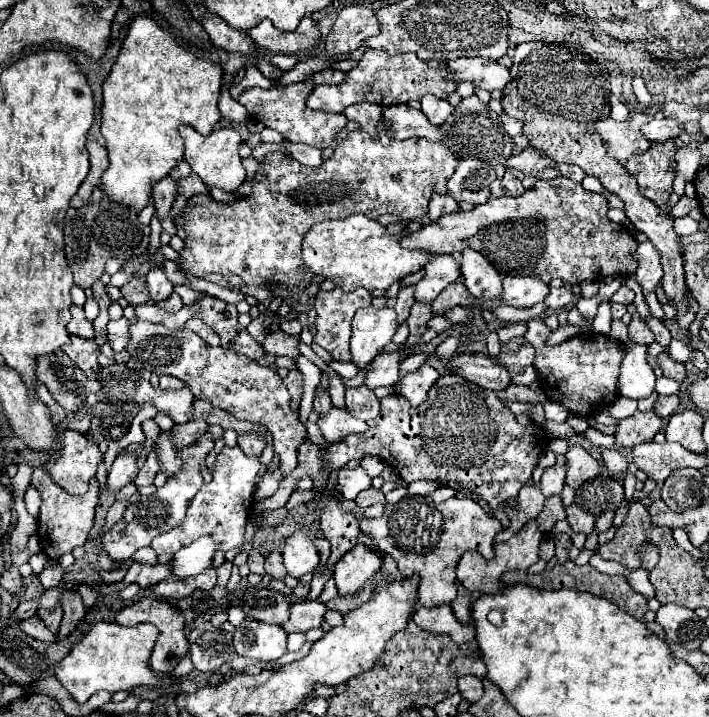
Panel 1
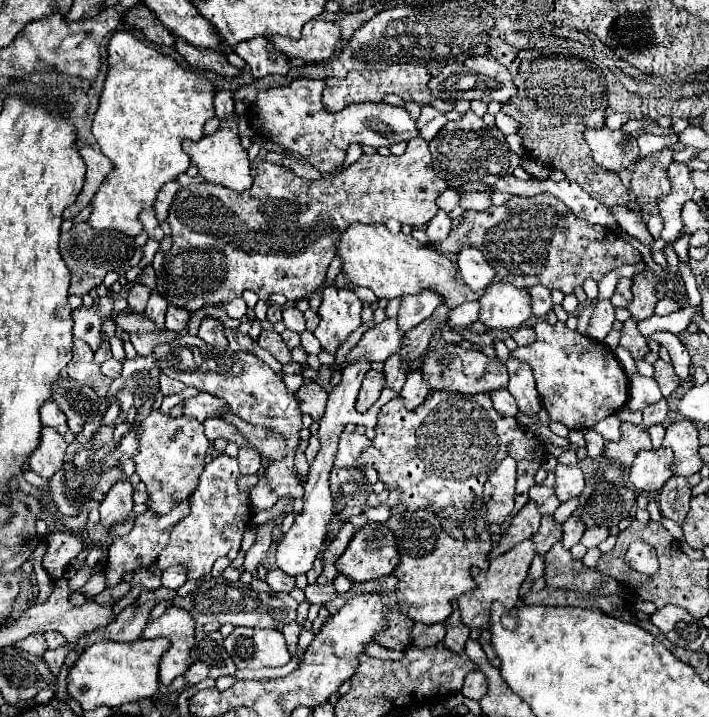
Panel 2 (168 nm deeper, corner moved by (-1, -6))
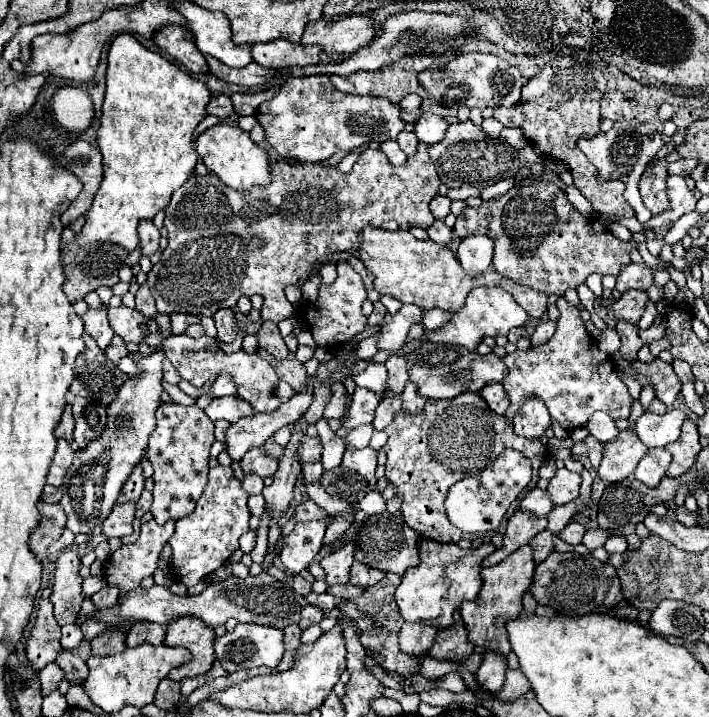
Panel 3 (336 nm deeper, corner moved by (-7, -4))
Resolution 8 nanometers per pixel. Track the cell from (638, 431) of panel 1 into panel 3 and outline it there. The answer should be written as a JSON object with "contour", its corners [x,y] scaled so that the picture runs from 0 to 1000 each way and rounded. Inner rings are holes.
{"contour":[[[882,598],[873,604],[873,609],[867,609],[867,615],[853,618],[850,643],[842,654],[842,662],[856,674],[876,671],[896,657],[898,643],[910,632],[913,623],[901,615],[901,609],[893,601]]]}

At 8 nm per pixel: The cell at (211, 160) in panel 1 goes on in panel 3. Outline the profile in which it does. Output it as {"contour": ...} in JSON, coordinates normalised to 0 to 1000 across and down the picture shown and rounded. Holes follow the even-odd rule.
{"contour":[[[309,172],[303,177],[295,177],[289,185],[283,185],[275,197],[275,208],[281,219],[286,222],[289,233],[300,238],[317,258],[329,264],[354,264],[362,258],[377,258],[382,255],[382,241],[379,241],[379,213],[377,208],[365,205],[362,199],[354,197],[351,185],[343,183],[337,174],[323,174],[323,172]]]}

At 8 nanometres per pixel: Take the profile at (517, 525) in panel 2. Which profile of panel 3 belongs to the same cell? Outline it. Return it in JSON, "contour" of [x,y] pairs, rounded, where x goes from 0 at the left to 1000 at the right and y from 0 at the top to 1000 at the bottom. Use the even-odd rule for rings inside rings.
{"contour":[[[726,713],[726,718],[715,727],[715,738],[709,746],[709,763],[698,766],[690,777],[681,780],[681,791],[695,791],[709,782],[715,774],[729,768],[732,763],[743,760],[757,743],[772,738],[772,724],[757,721],[743,713]]]}

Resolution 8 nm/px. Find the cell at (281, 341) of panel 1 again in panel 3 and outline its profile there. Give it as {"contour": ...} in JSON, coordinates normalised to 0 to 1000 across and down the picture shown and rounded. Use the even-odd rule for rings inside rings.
{"contour":[[[371,448],[371,453],[365,456],[365,462],[360,467],[362,467],[362,484],[382,492],[388,501],[399,503],[408,495],[408,487],[405,487],[399,470],[394,467],[391,450]]]}

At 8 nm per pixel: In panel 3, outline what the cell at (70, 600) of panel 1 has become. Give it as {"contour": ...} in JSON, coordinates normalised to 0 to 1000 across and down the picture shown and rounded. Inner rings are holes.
{"contour":[[[69,925],[66,930],[61,930],[55,936],[55,950],[58,950],[58,967],[61,969],[69,969],[80,961],[80,955],[86,953],[89,947],[89,936],[78,927],[78,925]]]}

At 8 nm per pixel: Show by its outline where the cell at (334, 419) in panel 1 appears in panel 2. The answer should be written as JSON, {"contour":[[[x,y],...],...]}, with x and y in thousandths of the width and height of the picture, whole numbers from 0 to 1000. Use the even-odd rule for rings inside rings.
{"contour":[[[484,601],[481,612],[478,612],[475,635],[472,635],[472,651],[498,651],[501,640],[520,621],[523,621],[523,615],[518,612],[518,607],[509,607],[509,604],[501,604],[501,601],[498,604]]]}

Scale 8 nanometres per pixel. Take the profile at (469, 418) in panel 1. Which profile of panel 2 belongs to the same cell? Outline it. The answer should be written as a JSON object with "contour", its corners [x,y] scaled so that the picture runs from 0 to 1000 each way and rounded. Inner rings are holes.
{"contour":[[[608,545],[602,551],[602,556],[585,573],[571,570],[568,556],[557,554],[537,568],[529,604],[532,604],[529,612],[504,640],[501,651],[526,649],[529,657],[535,660],[535,668],[543,676],[563,676],[568,685],[566,702],[577,713],[588,713],[597,707],[608,710],[608,713],[630,710],[636,724],[642,724],[645,729],[650,729],[650,721],[659,721],[670,696],[678,696],[684,668],[698,657],[701,646],[707,646],[707,640],[712,640],[712,635],[721,635],[732,651],[729,654],[729,690],[738,702],[743,702],[746,679],[755,676],[752,665],[769,640],[769,621],[757,609],[752,609],[752,612],[743,609],[740,601],[735,598],[735,593],[729,596],[726,582],[701,576],[695,570],[690,548],[650,551],[650,548],[639,548],[639,545],[636,548],[633,545]]]}

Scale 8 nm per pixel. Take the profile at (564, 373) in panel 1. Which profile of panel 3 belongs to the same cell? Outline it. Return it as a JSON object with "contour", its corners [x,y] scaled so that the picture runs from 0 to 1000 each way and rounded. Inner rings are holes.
{"contour":[[[788,414],[786,428],[791,437],[786,445],[786,462],[769,481],[749,484],[743,490],[724,490],[709,501],[718,523],[707,531],[707,537],[721,559],[712,582],[724,584],[732,573],[726,565],[735,565],[743,554],[757,554],[772,565],[777,584],[800,601],[825,596],[828,584],[839,573],[853,573],[865,584],[884,584],[893,556],[882,534],[870,526],[862,498],[825,464],[825,450],[817,442],[814,428],[808,428],[797,414]]]}

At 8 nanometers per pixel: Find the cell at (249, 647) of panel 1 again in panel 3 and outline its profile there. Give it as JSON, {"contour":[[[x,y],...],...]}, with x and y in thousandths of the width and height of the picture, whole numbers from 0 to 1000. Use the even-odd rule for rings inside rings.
{"contour":[[[334,869],[334,874],[326,883],[317,883],[315,888],[303,891],[303,914],[306,922],[323,936],[340,936],[340,933],[354,933],[354,930],[382,930],[388,933],[391,925],[396,922],[402,902],[399,902],[399,880],[388,874],[374,874],[374,872],[354,872],[354,869]]]}

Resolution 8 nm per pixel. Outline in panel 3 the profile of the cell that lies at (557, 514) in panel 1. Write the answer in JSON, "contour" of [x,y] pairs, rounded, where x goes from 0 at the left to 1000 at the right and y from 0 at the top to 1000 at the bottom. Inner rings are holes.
{"contour":[[[763,741],[760,746],[755,746],[749,752],[749,763],[752,763],[752,782],[763,785],[766,780],[772,780],[772,774],[780,768],[780,743],[777,741]]]}

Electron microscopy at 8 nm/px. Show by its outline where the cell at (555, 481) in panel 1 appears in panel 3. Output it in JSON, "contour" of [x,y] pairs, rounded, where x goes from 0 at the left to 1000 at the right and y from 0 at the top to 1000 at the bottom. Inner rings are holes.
{"contour":[[[755,679],[755,682],[749,682],[749,685],[732,699],[732,710],[749,713],[749,715],[755,715],[757,721],[769,721],[769,718],[780,710],[780,702],[777,702],[772,685],[763,685],[763,682]]]}

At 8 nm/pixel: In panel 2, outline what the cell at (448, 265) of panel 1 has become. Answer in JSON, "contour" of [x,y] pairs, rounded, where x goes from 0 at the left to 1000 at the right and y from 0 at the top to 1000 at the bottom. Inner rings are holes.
{"contour":[[[594,406],[588,411],[571,411],[568,425],[563,431],[563,459],[577,462],[588,456],[594,448],[605,445],[605,439],[625,423],[625,417],[614,406]]]}

